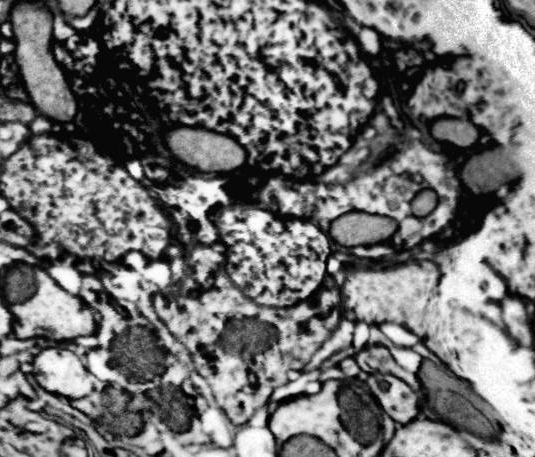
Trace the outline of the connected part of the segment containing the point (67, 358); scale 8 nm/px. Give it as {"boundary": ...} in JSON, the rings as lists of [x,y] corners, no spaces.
{"boundary":[[[45,348],[33,360],[33,376],[41,388],[69,400],[85,398],[93,392],[93,378],[79,356],[67,348]]]}

